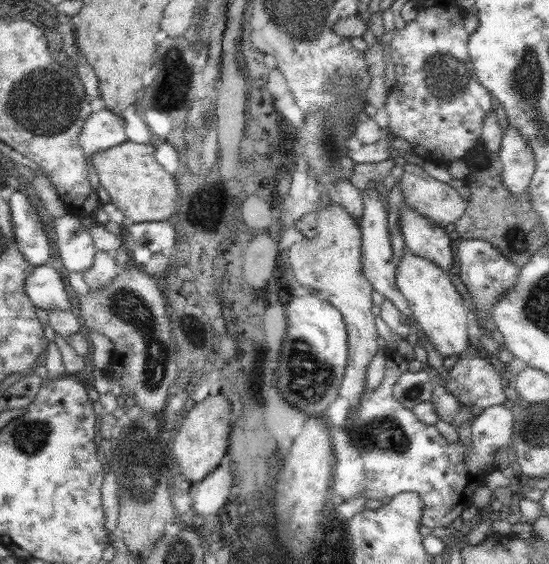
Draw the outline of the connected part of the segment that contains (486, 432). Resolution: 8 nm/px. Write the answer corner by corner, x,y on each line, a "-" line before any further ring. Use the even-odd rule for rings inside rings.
388,351
387,367
384,378
374,390
366,390
360,396
360,404
350,419
338,425
328,423
328,433
331,435
332,453
335,458
331,491
342,498
342,502
363,496
366,500
382,500
385,497
395,497
404,492
413,492
419,496
424,505
421,525
428,528
447,527
462,512
472,507
471,497
477,488
483,486
489,473
497,469
495,465
496,452
503,447
511,446
514,435
514,415
511,409
503,405
487,407
474,418
471,426
472,442
470,446
462,441
451,444
440,434
435,425
422,423
411,409
408,409
394,399
392,387
407,369
407,360
395,351

